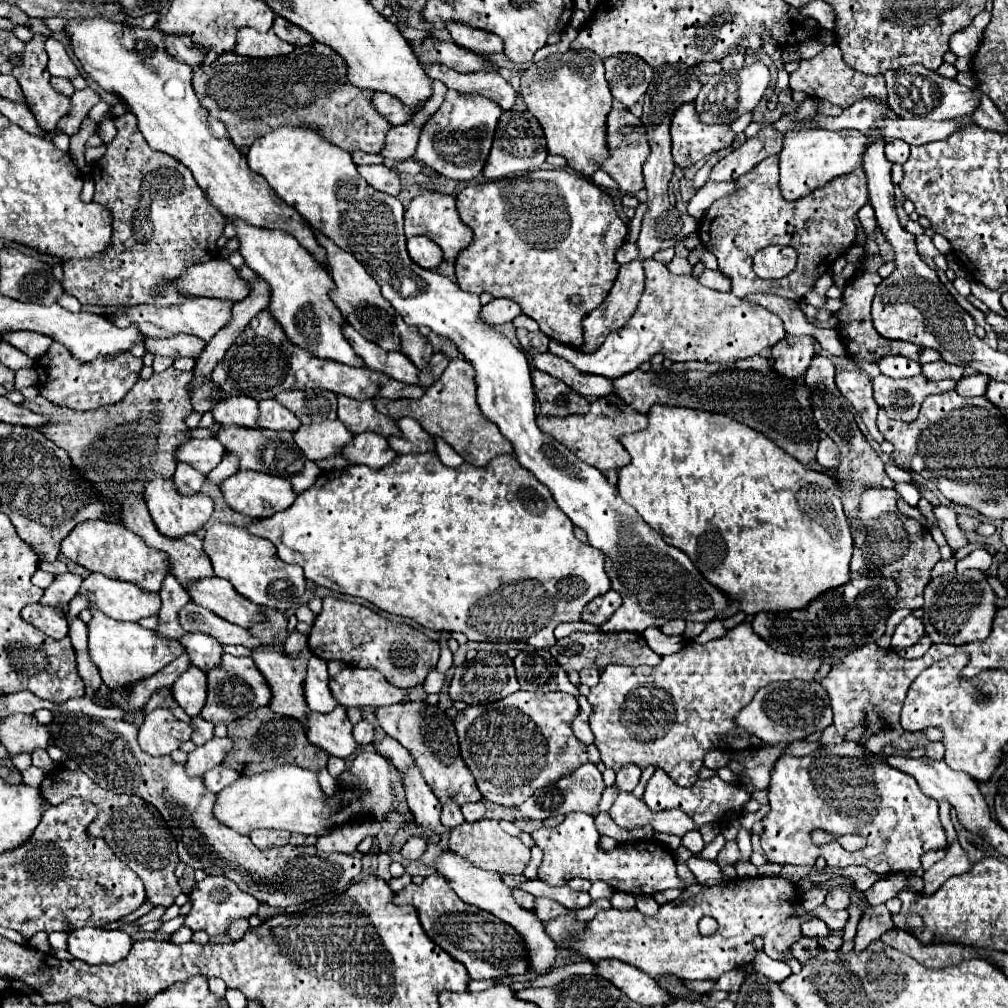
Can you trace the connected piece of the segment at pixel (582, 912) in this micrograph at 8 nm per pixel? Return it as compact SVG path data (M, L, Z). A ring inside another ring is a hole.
M599 899L599 901L593 901L589 907L579 909L579 911L573 911L573 913L575 913L579 925L585 925L587 921L591 921L591 919L595 917L597 911L601 911L601 909L609 909L609 907L611 907L611 903L609 903L607 899Z

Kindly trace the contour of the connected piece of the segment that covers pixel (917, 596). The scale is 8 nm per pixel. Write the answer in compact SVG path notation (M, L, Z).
M869 489L861 495L859 519L863 521L865 531L851 529L855 539L851 571L853 575L873 575L869 571L879 571L883 577L895 577L899 581L899 601L895 607L921 609L923 589L929 583L933 565L939 561L939 547L927 527L899 511L897 497L899 493L895 489Z

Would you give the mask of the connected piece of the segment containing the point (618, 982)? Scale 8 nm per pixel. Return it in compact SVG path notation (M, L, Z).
M603 961L597 965L597 973L603 979L611 981L617 989L621 989L631 1001L637 1001L641 1005L667 1005L671 1001L677 1001L673 995L661 989L653 977L637 971L635 967L629 967L627 963Z

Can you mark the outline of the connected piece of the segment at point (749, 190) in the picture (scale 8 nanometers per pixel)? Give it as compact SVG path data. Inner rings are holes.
M771 155L755 165L747 175L741 175L735 181L735 193L717 199L709 207L705 219L699 223L697 235L703 241L703 247L717 257L719 269L733 281L733 295L747 297L751 293L771 293L801 301L803 295L813 289L815 281L833 267L835 259L855 245L855 215L869 201L869 197L863 171L859 169L851 175L833 179L795 203L787 203L779 191L777 165L779 155ZM767 245L789 245L799 253L795 271L775 285L765 285L765 281L759 279L751 267L753 255Z

